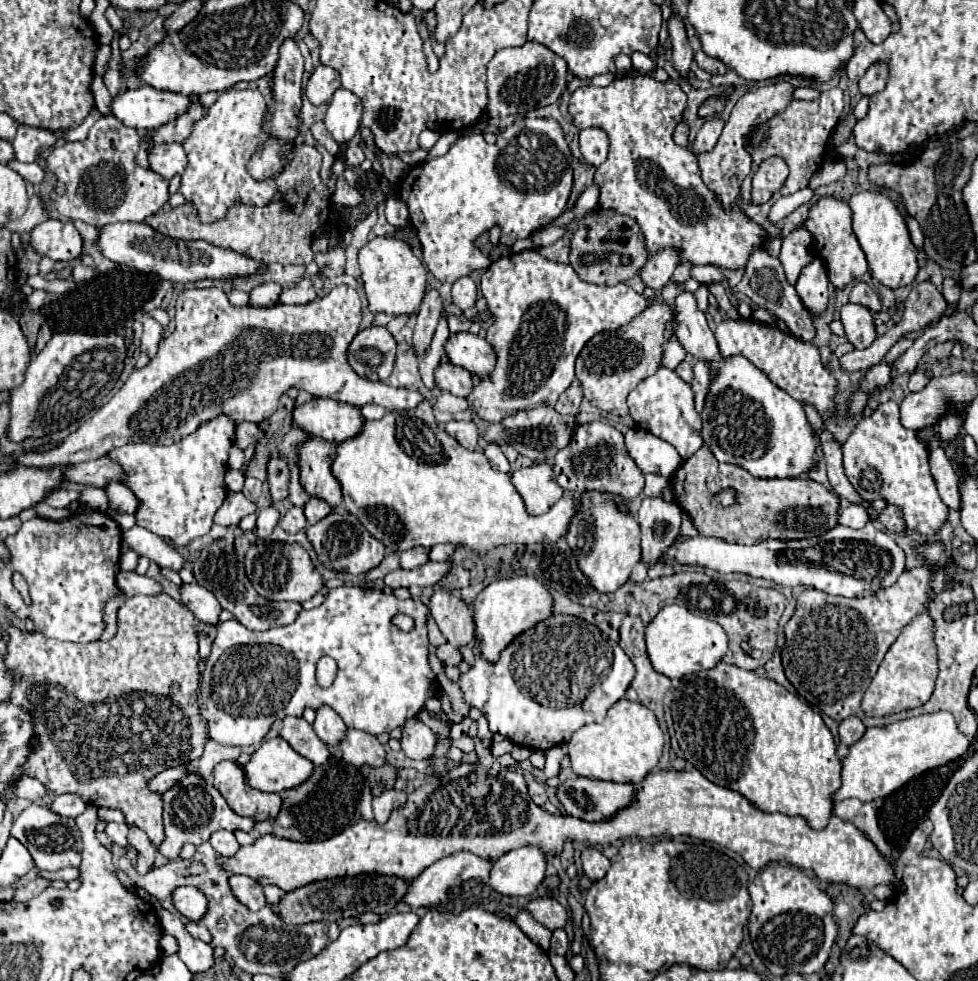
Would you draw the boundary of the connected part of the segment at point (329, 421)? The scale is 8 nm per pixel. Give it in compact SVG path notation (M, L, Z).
M313 398L293 410L293 422L315 438L339 444L345 438L353 438L353 434L361 434L363 416L357 406L329 398Z

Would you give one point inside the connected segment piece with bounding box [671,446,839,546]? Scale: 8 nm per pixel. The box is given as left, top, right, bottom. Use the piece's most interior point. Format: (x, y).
(793, 508)

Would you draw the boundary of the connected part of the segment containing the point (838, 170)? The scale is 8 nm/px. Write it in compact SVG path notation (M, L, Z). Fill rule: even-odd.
M824 161L809 181L809 187L816 190L820 186L828 185L843 178L847 168L843 161Z

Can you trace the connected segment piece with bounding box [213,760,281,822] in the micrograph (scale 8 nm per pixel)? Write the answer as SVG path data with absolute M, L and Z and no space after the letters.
M219 762L213 768L215 788L223 794L227 804L233 812L239 816L253 818L255 822L275 818L281 808L279 794L267 794L261 790L255 790L247 784L243 768L235 762Z

